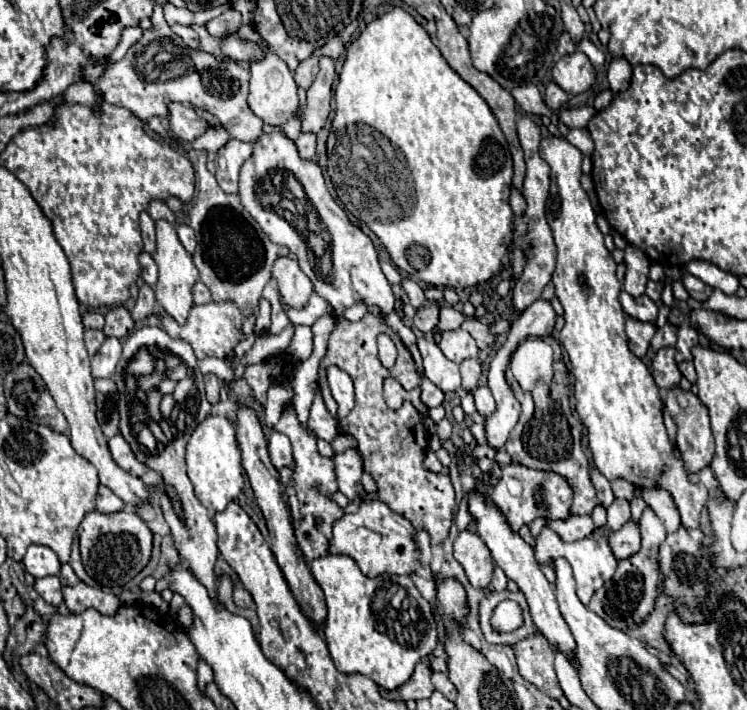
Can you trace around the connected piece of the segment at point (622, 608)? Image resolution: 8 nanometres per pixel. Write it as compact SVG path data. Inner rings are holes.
M647 506L641 520L641 550L625 560L619 560L615 576L591 598L589 610L599 614L609 626L627 630L629 626L641 624L653 610L657 598L657 584L659 584L659 544L665 540L667 532L663 522L655 516L655 512Z

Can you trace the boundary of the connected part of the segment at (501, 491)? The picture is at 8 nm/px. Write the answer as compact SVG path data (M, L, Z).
M509 464L501 470L501 480L491 494L493 506L507 518L513 532L519 532L523 525L529 525L535 518L551 518L551 520L567 520L571 516L569 506L573 500L573 490L567 480L557 472L533 470L521 464Z

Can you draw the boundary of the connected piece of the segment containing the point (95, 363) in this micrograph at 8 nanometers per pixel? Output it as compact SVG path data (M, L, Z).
M105 338L103 346L91 358L93 378L111 378L121 358L121 342L117 338Z

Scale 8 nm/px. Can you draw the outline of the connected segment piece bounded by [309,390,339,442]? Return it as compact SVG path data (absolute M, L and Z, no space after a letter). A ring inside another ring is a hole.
M317 390L317 396L313 400L313 406L311 406L311 414L309 414L309 430L317 436L317 438L323 438L327 442L333 442L337 436L339 436L339 430L337 430L337 422L339 422L339 416L331 416L323 404L323 398L321 398L321 392Z

